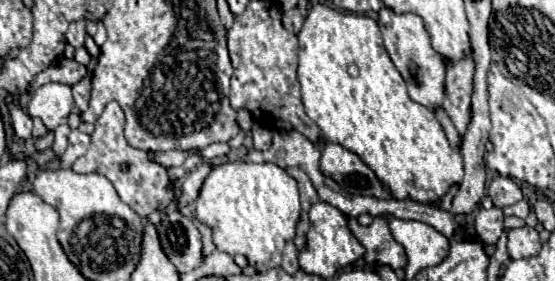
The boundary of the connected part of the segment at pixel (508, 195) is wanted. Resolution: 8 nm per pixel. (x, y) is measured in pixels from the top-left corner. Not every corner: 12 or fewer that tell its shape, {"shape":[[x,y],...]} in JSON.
{"shape":[[498,176],[490,182],[488,196],[496,208],[522,200],[514,180]]}

